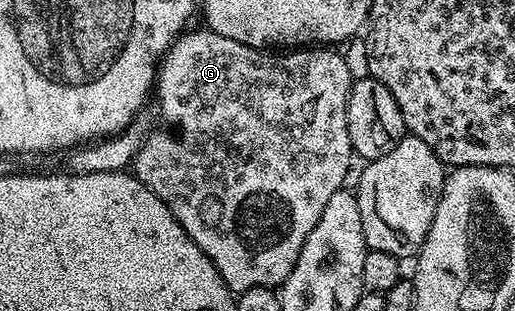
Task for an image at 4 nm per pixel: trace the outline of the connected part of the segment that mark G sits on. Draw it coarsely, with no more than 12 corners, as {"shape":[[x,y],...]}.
{"shape":[[198,27],[132,172],[240,295],[355,161],[333,47]]}

